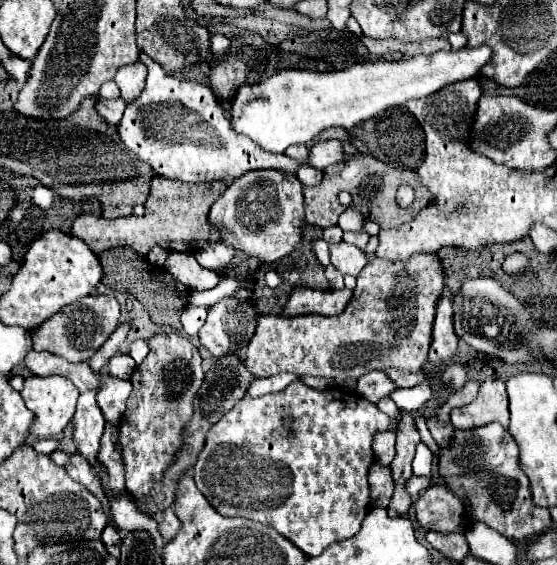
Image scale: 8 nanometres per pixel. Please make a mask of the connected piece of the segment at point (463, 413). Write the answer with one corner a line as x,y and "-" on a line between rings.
489,376
483,380
475,402
455,408
451,412
451,422
457,430
471,430
491,422
499,422
503,428
509,424
509,398
505,390
505,380

